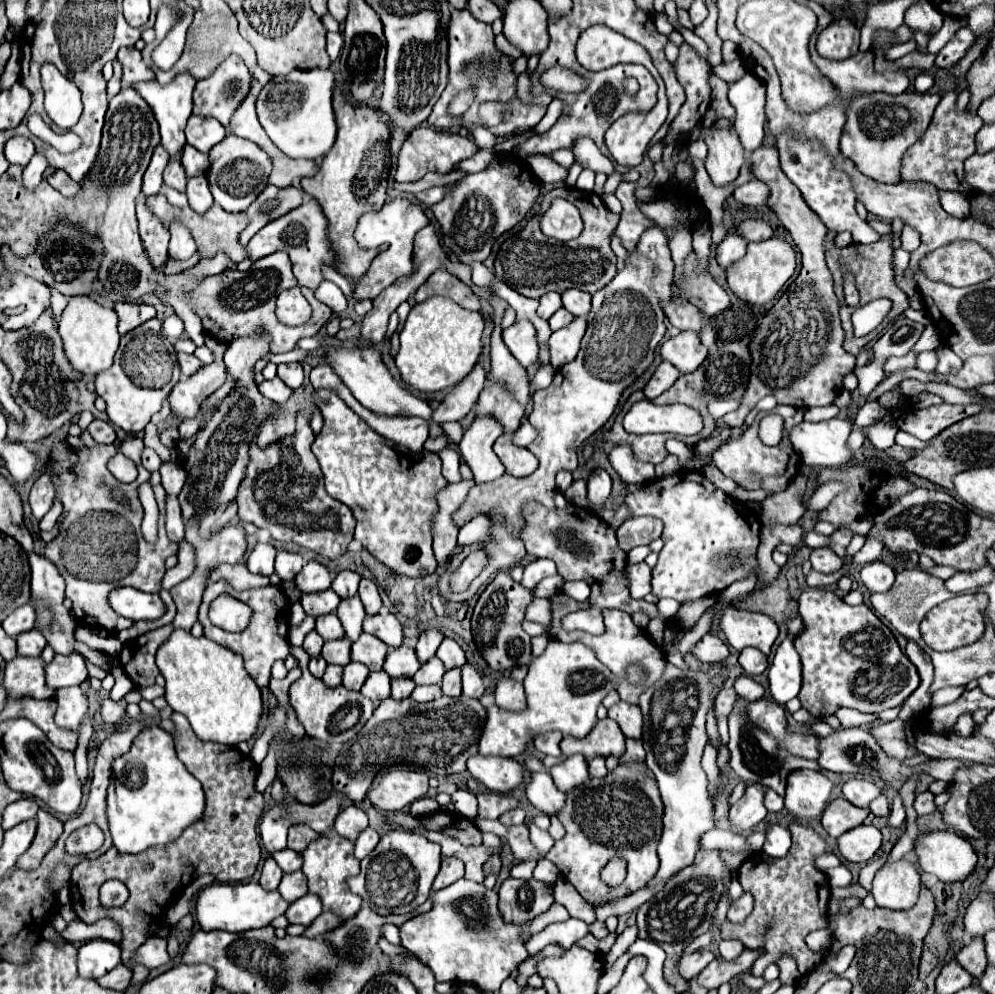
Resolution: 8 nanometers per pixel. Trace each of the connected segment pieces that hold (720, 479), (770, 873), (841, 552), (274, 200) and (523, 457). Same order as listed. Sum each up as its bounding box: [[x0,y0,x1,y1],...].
[[702,465,739,494],[722,824,830,974],[830,528,852,558],[240,186,304,244],[494,434,538,476]]

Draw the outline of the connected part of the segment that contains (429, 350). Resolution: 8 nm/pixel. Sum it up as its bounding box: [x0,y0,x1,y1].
[396,296,482,392]

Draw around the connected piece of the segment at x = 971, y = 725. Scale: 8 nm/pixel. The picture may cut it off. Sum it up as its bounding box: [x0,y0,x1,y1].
[954,714,976,736]

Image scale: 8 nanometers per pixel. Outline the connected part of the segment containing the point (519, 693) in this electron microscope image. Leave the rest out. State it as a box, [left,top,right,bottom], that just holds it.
[494,674,526,712]

